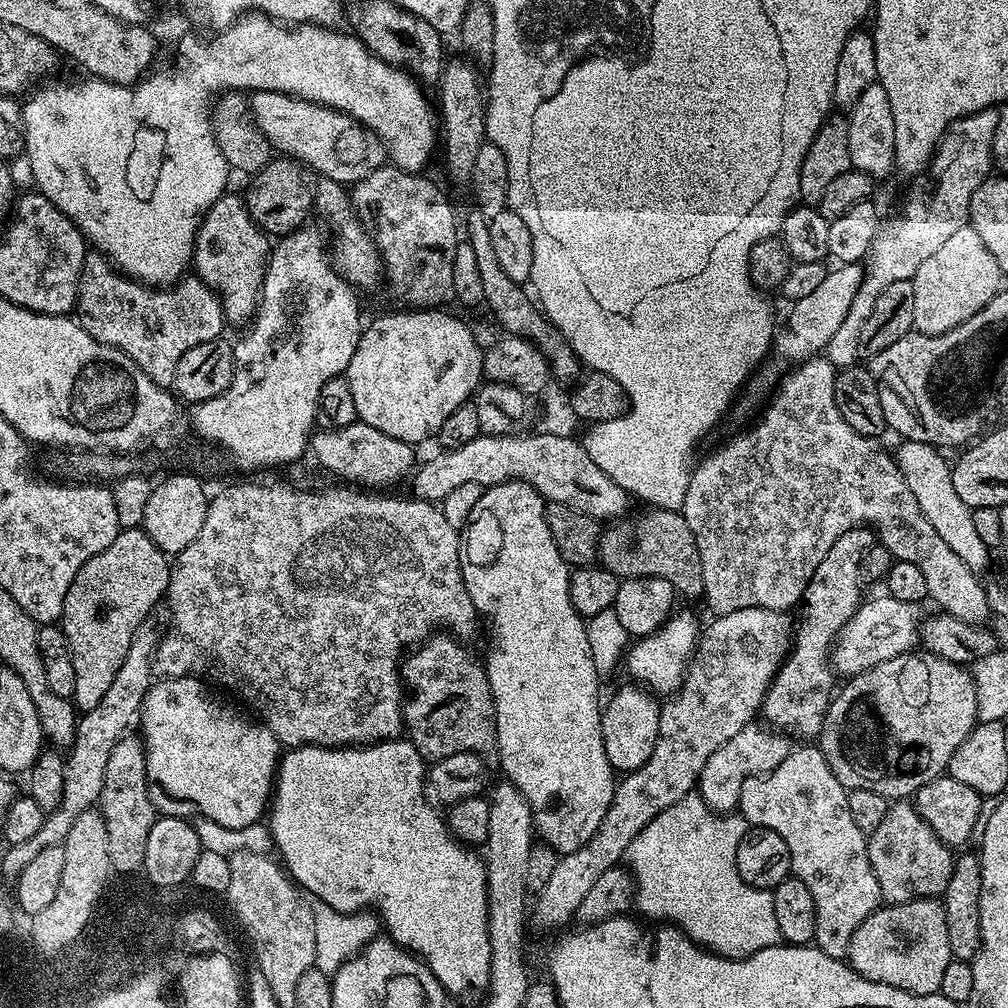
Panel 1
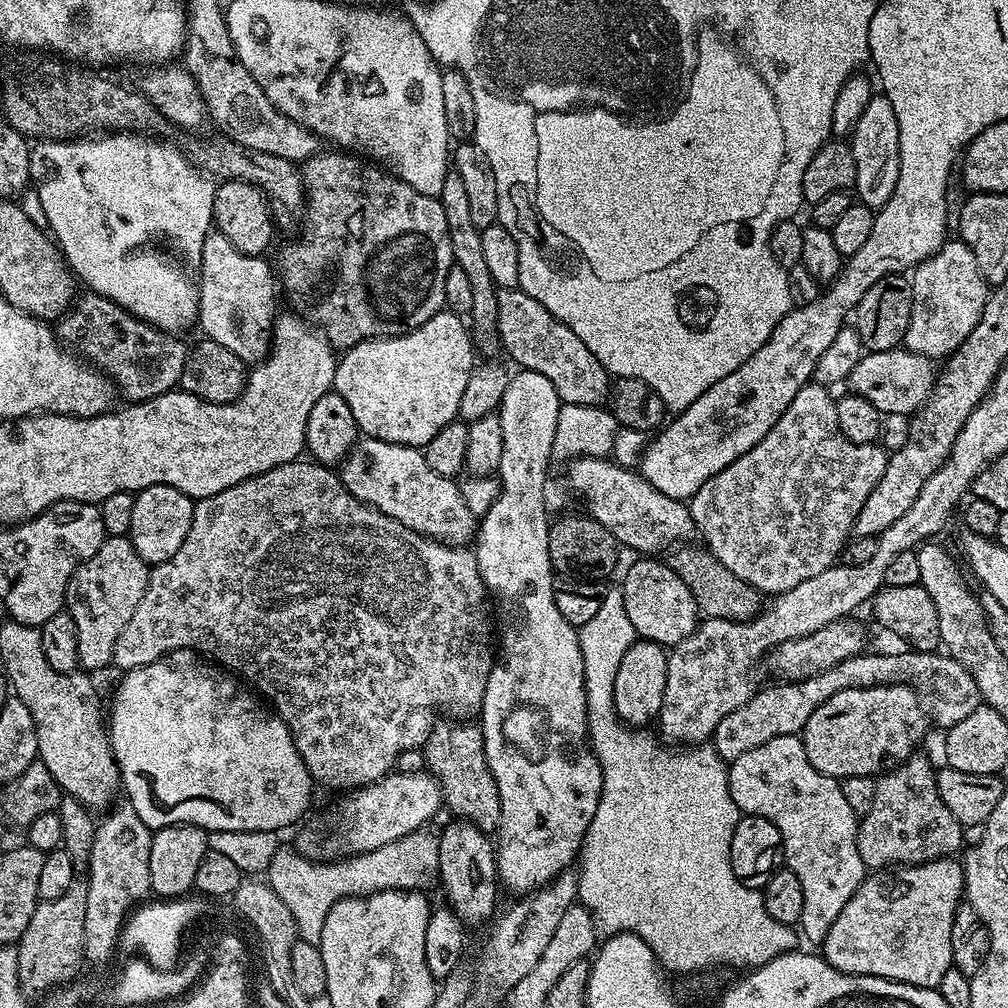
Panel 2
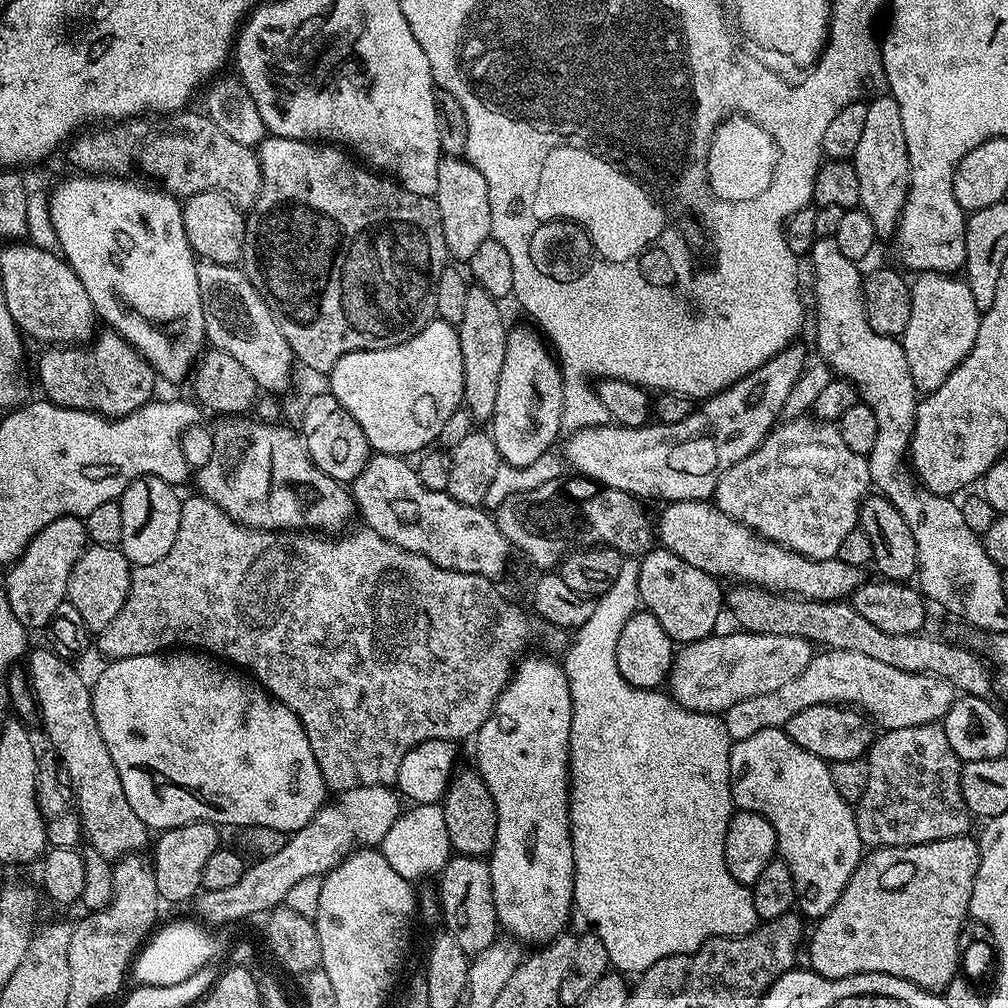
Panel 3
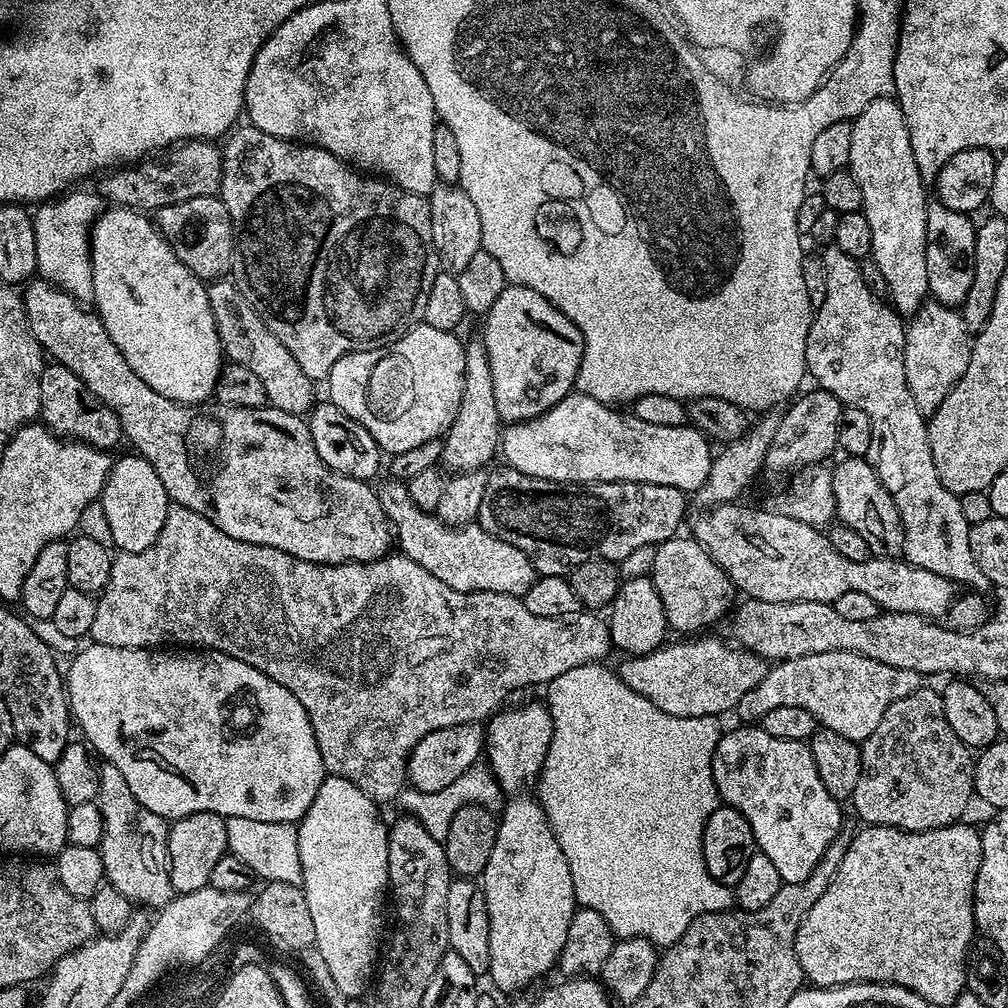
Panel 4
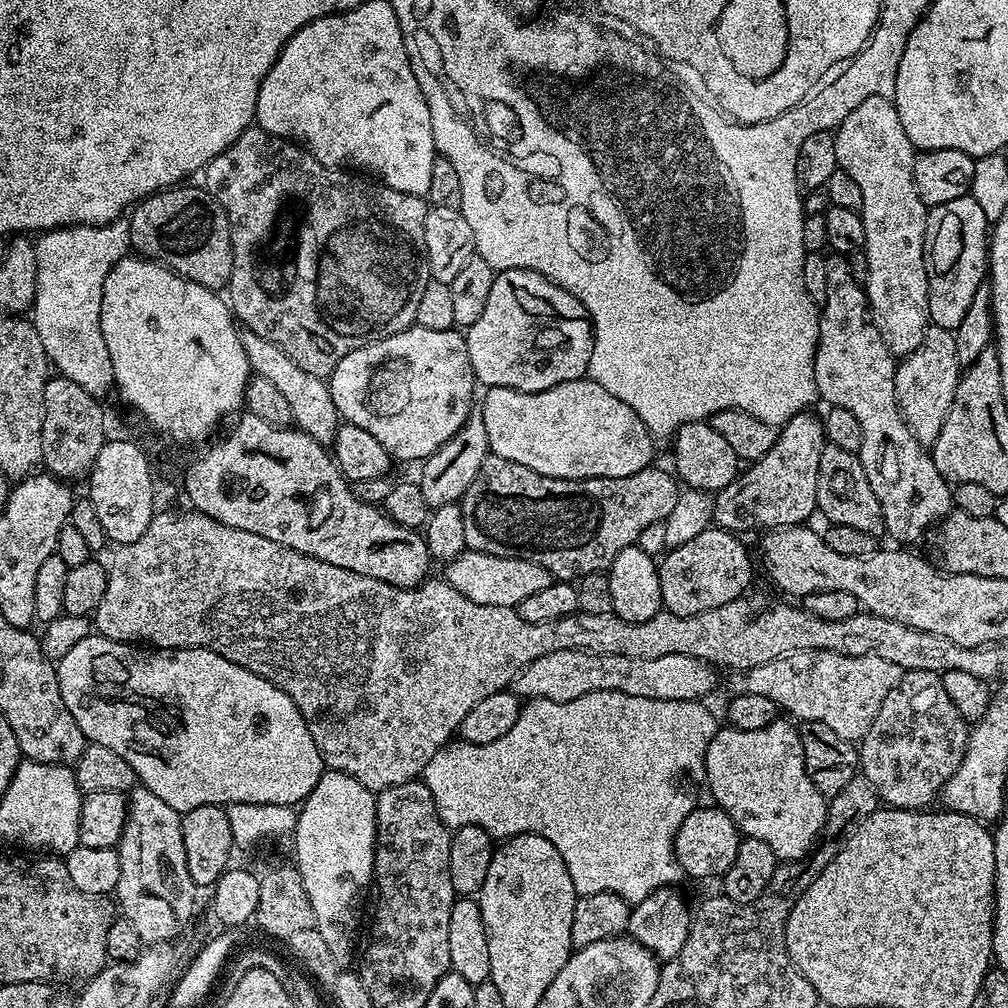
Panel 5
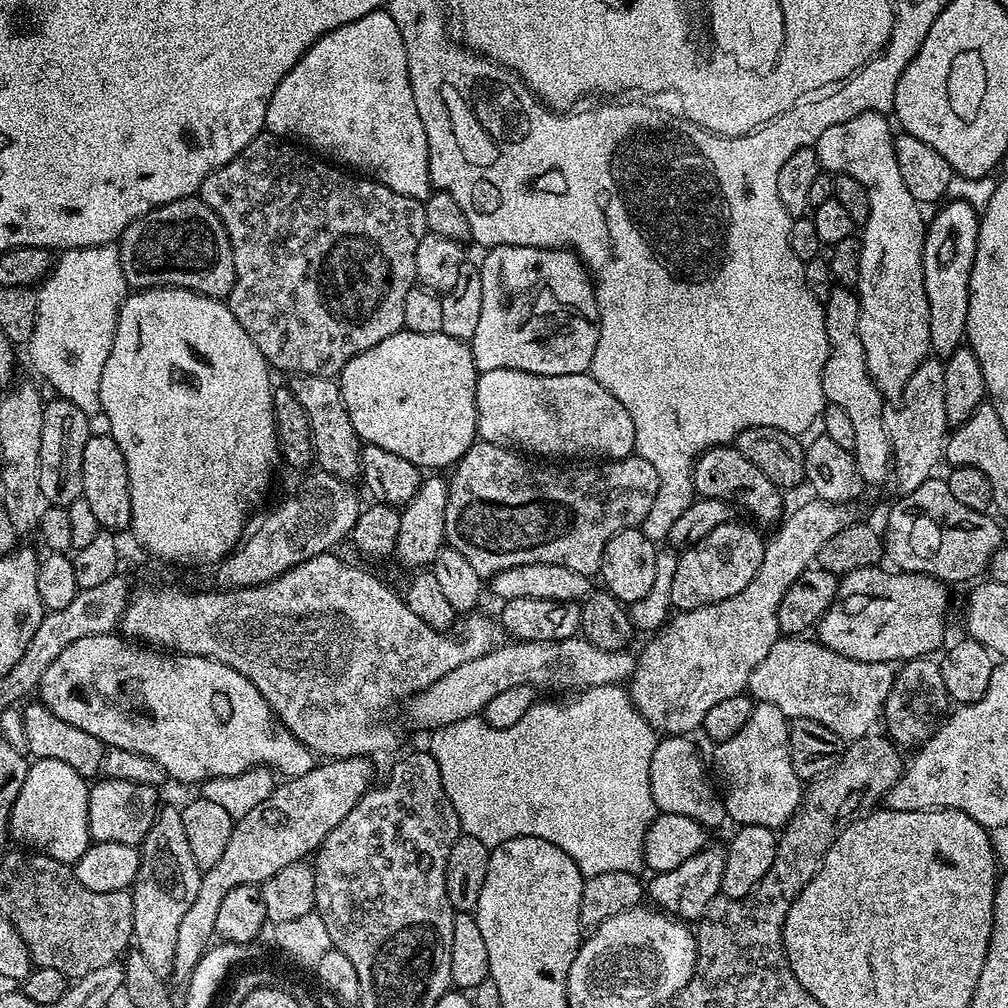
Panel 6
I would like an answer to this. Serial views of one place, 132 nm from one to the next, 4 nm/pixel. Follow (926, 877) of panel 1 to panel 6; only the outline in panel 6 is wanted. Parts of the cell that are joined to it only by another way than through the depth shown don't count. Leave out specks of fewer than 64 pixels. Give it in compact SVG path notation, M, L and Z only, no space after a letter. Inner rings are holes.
M919 656L903 661L895 669L892 689L884 703L882 724L888 727L886 732L893 744L904 750L912 747L915 749L927 742L936 731L942 717L949 711L948 707L950 701L946 682L942 682L940 660L932 656Z

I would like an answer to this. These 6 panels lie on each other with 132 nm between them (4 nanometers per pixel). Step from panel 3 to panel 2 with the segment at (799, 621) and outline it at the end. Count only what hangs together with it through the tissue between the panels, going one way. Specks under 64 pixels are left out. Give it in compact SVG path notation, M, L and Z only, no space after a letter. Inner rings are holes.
M696 542L681 543L667 553L666 562L674 570L674 574L678 574L682 582L686 582L686 587L690 589L690 594L694 594L694 600L698 602L701 613L707 619L751 620L759 614L762 607L760 601L762 593L754 586L742 582L738 574L726 570L726 566L722 566L722 562L718 562L707 547Z

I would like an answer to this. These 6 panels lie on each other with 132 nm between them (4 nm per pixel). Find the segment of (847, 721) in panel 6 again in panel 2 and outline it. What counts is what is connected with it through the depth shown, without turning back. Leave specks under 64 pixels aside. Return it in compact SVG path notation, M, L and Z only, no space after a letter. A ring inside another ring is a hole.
M940 650L934 652L907 651L880 652L877 656L861 654L854 658L846 658L846 662L838 662L838 666L830 666L830 670L826 670L814 678L779 682L780 684L774 685L773 688L761 687L746 703L738 706L738 710L734 710L734 714L726 714L726 718L722 718L722 722L718 722L716 733L711 738L716 753L725 762L731 762L734 758L738 758L738 754L742 754L746 750L754 750L754 746L762 746L762 742L770 742L770 738L803 733L810 714L814 714L814 710L818 710L818 706L822 706L822 702L826 702L826 698L834 698L834 694L847 688L869 688L875 684L909 684L922 697L931 723L935 727L937 724L941 730L952 728L958 722L962 722L962 718L974 714L974 710L981 707L980 691L974 678L968 673L966 666L959 664L953 656Z

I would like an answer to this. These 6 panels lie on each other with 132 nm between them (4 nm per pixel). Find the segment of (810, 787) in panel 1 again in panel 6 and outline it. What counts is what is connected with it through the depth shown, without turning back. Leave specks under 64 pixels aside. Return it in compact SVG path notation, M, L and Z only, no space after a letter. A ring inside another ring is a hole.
M757 703L750 714L750 722L726 742L715 745L712 760L720 775L719 787L725 788L722 799L727 819L733 825L766 826L783 829L800 809L802 781L794 772L790 754L790 717L782 714L778 706Z

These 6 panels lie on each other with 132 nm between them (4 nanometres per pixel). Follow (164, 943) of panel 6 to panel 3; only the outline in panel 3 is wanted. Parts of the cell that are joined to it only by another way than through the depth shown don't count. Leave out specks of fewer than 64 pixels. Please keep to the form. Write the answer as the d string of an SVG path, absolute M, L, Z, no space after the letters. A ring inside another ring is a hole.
M51 647L35 648L26 656L28 683L32 685L32 694L36 697L39 723L44 723L44 732L52 743L51 751L58 757L63 775L74 789L74 804L87 843L113 862L121 856L131 856L144 850L140 848L147 849L150 830L142 818L134 814L126 798L126 790L122 790L118 766L114 766L114 758L110 758L110 750L106 750L106 742L102 742L102 734L94 718L89 681L84 681L79 670L67 664L64 661L67 659L59 651Z

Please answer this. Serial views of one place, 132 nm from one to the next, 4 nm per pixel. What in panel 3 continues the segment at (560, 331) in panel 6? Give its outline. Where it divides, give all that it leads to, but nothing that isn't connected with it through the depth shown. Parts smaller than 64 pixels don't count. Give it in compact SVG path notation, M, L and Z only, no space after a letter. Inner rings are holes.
M513 327L508 333L506 359L502 361L498 398L494 398L494 414L490 421L490 435L501 461L515 468L538 462L538 458L553 447L556 435L562 432L564 377L549 345L529 328Z

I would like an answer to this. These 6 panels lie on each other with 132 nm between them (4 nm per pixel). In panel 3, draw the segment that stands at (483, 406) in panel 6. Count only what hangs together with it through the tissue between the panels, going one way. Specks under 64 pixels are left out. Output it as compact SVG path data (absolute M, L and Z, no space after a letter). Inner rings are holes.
M796 342L789 344L777 356L758 366L758 370L746 374L726 390L712 393L701 403L704 404L701 408L700 405L693 407L692 413L682 418L682 422L648 422L643 428L625 428L609 422L598 428L579 428L567 437L569 440L564 444L563 459L571 467L573 464L582 475L597 480L597 485L617 488L637 498L649 496L656 500L661 496L664 502L708 500L715 493L722 474L750 455L781 419L786 398L790 398L790 390L806 367L804 352L798 345Z

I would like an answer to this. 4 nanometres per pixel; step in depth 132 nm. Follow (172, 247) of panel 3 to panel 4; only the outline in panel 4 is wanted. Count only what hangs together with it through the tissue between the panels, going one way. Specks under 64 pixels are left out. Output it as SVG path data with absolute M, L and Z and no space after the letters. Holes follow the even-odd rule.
M112 206L101 212L92 226L90 243L94 311L106 326L106 334L114 338L114 346L122 350L122 358L130 362L130 370L134 370L150 390L174 402L205 403L215 393L220 369L226 360L224 349L220 347L218 326L214 326L205 281L184 265L155 223L135 208Z

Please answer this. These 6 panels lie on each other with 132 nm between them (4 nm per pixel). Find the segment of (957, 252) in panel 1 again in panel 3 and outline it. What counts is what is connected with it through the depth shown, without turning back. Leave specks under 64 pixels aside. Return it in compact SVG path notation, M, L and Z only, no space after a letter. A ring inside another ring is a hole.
M922 272L915 279L911 281L910 322L906 322L902 343L916 391L927 394L938 390L964 361L966 354L970 354L970 346L974 346L974 338L978 338L982 314L978 306L974 306L970 286L959 275Z

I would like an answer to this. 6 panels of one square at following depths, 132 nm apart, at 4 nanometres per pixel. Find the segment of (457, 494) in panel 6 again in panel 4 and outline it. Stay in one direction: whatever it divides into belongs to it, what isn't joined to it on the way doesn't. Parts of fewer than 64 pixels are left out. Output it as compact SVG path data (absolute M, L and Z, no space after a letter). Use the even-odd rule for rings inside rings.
M501 466L497 472L494 470L488 472L488 481L486 482L486 494L482 497L482 506L478 523L482 530L486 530L492 536L502 538L502 542L510 542L510 546L518 546L522 554L526 554L532 559L532 565L536 568L540 576L563 576L567 577L582 562L591 560L615 560L617 562L625 560L638 546L647 544L661 544L664 540L670 540L681 531L680 523L684 520L684 511L687 510L690 500L689 497L674 486L654 486L653 484L639 484L638 482L610 482L609 484L559 484L553 480L539 480L533 476L527 476L519 472L517 468Z

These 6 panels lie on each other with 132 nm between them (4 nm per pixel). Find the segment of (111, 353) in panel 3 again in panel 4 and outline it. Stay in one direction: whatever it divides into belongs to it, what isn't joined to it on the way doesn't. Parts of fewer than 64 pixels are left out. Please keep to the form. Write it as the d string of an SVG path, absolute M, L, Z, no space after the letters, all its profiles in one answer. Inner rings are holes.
M55 362L45 363L42 370L42 398L40 399L39 419L45 428L49 428L55 436L66 440L78 440L81 444L89 444L95 448L113 450L124 440L124 431L114 414L66 366Z

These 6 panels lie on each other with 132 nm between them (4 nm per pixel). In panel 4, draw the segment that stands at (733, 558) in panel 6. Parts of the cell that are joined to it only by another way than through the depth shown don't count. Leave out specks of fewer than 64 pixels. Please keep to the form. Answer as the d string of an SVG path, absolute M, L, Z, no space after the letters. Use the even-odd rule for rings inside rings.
M677 534L656 545L650 579L654 590L658 590L658 598L662 598L669 629L673 633L700 634L711 629L708 627L718 623L724 615L724 619L729 615L733 607L734 589L726 570L722 570L722 566L718 566L718 562L706 554L699 542L685 536Z

